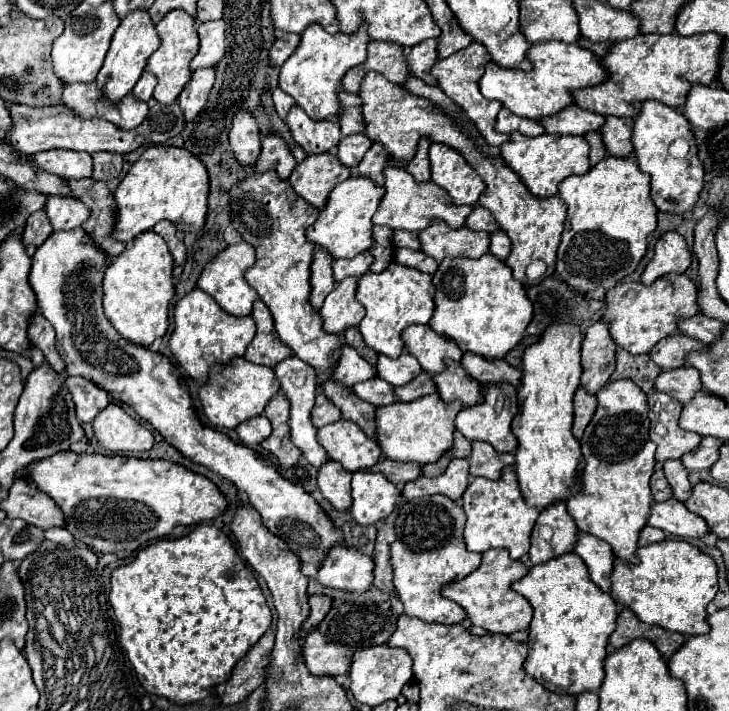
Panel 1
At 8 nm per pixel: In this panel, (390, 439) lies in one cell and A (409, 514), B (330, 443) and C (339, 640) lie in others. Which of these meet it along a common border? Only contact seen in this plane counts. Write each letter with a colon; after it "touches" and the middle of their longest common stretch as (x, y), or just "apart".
A: apart
B: touches (379, 447)
C: apart

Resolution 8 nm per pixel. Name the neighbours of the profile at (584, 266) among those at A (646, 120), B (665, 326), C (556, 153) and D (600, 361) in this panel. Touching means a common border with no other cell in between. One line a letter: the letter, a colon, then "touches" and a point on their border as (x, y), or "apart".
A: touches (649, 182)
B: touches (615, 285)
C: touches (571, 175)
D: apart

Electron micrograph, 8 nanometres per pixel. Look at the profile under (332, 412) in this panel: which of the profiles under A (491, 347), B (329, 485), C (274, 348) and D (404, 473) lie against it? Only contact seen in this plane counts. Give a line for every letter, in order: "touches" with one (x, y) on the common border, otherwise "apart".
A: apart
B: apart
C: apart
D: apart

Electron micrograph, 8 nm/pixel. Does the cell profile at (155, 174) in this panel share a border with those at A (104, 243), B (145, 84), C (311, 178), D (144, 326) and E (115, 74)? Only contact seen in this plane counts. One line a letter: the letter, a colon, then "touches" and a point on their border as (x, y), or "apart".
A: touches (114, 222)
B: apart
C: apart
D: touches (139, 233)
E: apart

